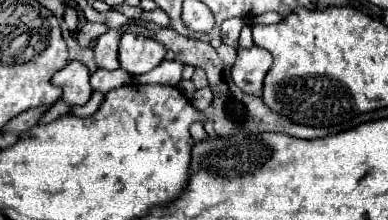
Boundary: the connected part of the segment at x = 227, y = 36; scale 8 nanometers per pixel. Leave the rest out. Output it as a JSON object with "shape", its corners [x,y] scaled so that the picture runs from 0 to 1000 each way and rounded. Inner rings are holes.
{"shape":[[[619,77],[577,95],[577,114],[572,114],[572,195],[593,205],[593,214],[608,214],[613,205],[613,159],[619,159],[629,114],[634,114],[634,95],[619,86]]]}

